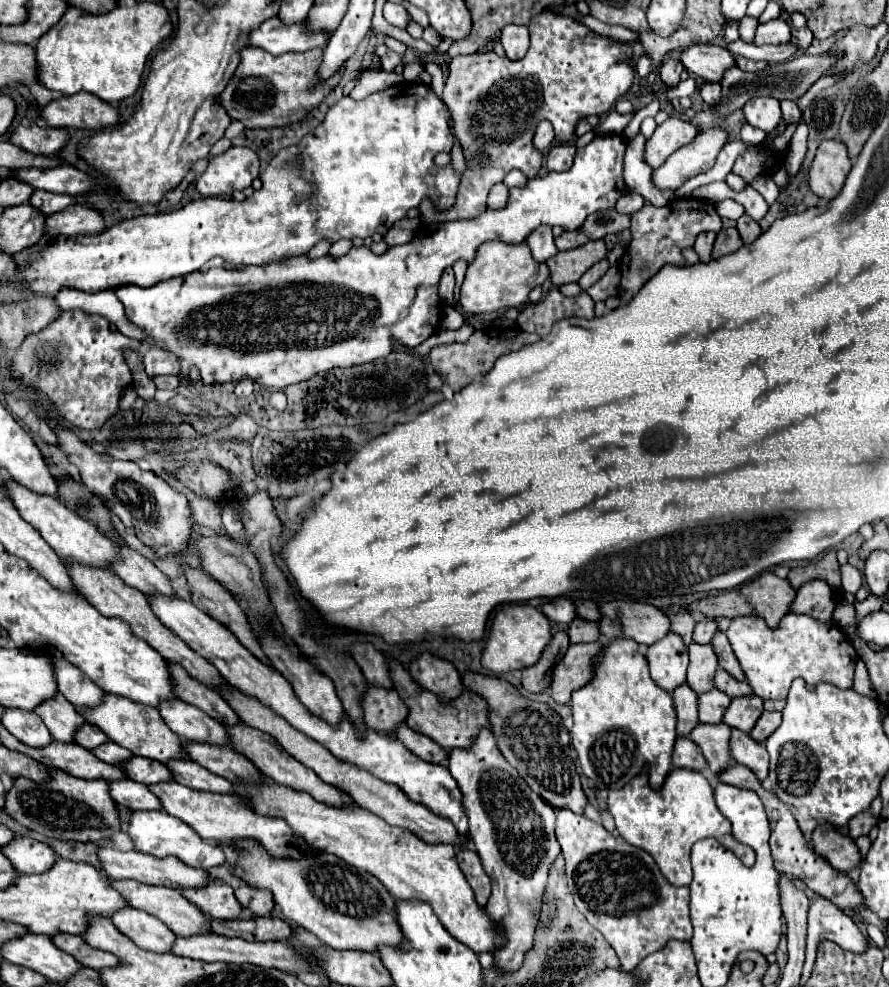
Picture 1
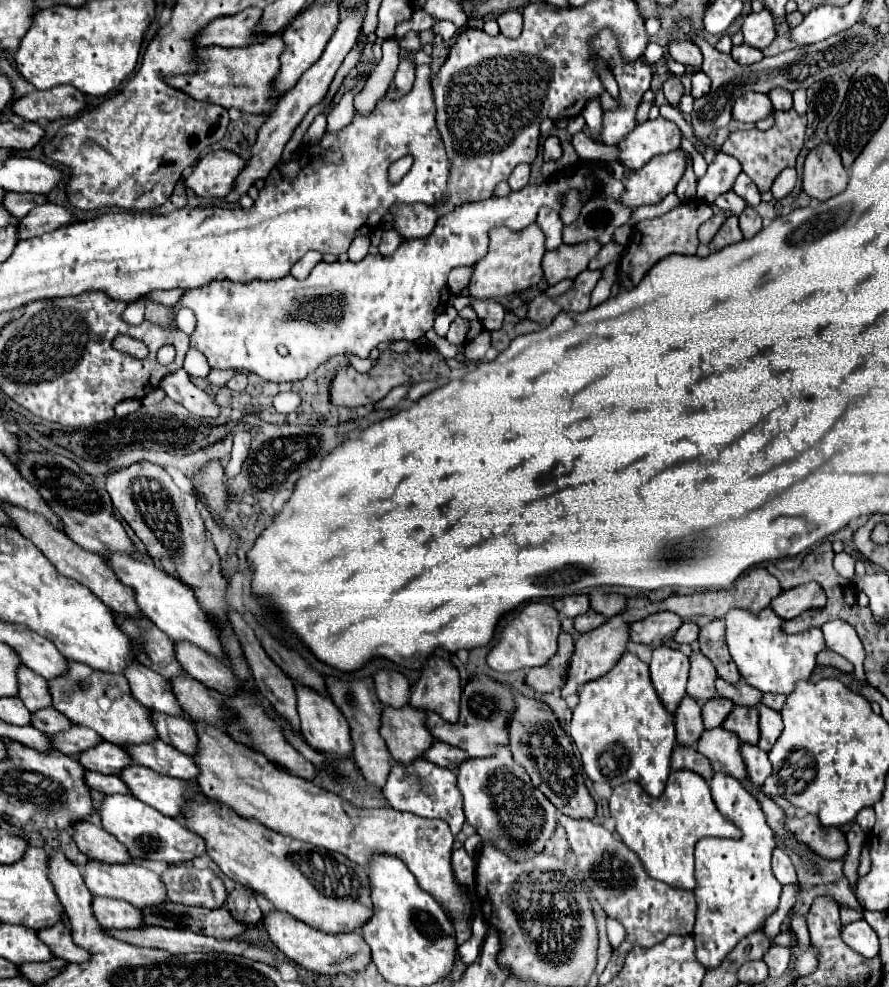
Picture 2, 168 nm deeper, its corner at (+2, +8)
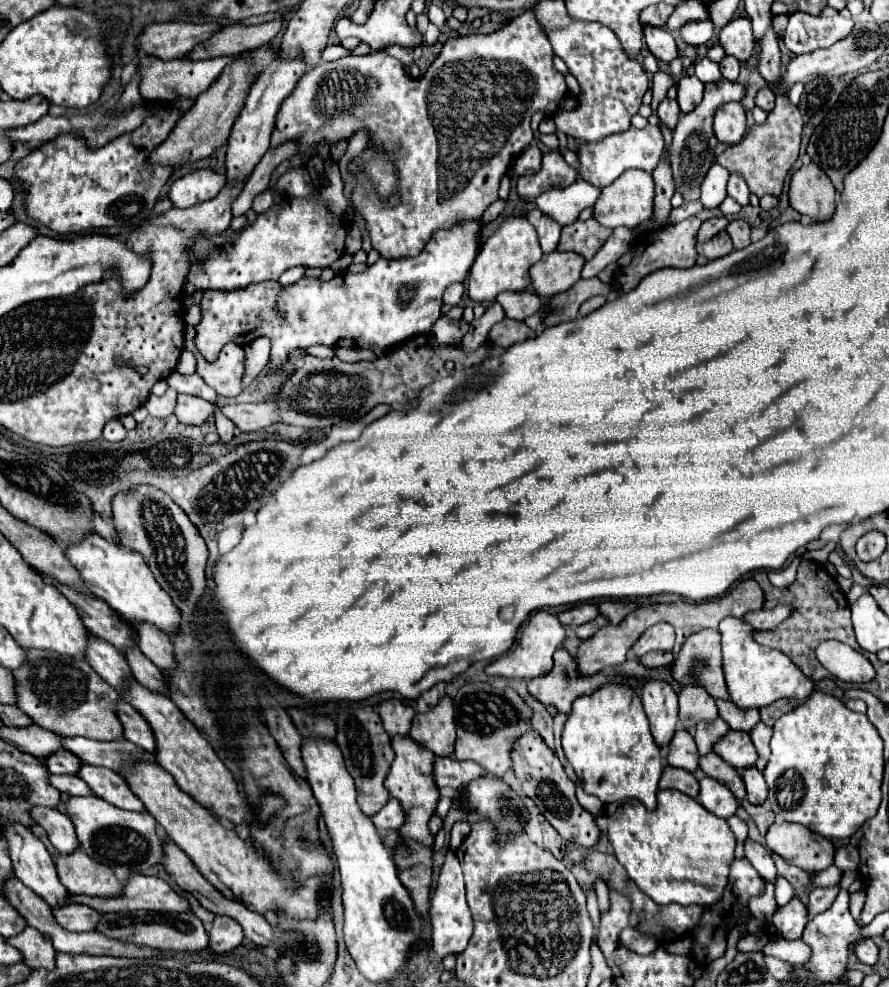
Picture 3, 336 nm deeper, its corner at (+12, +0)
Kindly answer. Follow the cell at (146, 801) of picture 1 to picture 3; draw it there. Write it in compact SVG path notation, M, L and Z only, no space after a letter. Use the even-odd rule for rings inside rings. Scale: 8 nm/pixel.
M51 774L51 778L49 778L49 782L57 788L57 790L61 790L61 792L65 792L65 794L69 794L69 796L91 796L91 788L87 786L87 782L83 782L81 778L77 778L77 776L53 776Z

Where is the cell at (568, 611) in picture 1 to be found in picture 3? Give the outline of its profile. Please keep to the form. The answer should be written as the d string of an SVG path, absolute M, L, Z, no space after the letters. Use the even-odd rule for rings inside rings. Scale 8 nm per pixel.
M583 602L583 604L577 604L577 606L569 608L569 610L559 612L557 618L559 618L561 624L575 628L575 626L581 626L581 624L593 620L597 614L599 614L599 610L597 610L595 602Z

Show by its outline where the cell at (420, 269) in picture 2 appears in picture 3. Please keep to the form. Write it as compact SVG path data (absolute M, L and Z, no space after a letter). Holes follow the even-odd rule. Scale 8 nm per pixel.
M481 218L459 222L449 230L437 230L419 256L379 258L365 272L359 272L359 274L341 272L341 274L335 274L329 282L321 278L301 278L299 282L291 286L281 286L279 282L259 282L243 290L231 290L231 292L205 290L203 300L201 300L201 320L195 326L197 330L195 344L207 362L215 362L225 344L235 342L239 346L245 346L265 336L271 340L271 358L269 358L271 370L283 370L293 350L301 350L301 348L315 346L315 344L323 344L331 348L355 348L355 350L377 348L381 352L395 348L413 336L431 332L431 326L435 324L435 320L441 318L443 290L449 284L463 282L469 276L469 270L479 252L477 240L483 228L487 228L487 224L483 224ZM401 288L411 290L409 300L401 300L399 296Z

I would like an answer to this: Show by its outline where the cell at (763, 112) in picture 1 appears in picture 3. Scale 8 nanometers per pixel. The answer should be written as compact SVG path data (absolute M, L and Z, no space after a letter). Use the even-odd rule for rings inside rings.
M727 102L719 106L715 112L715 136L719 142L735 144L743 138L747 124L745 124L745 108L739 102Z

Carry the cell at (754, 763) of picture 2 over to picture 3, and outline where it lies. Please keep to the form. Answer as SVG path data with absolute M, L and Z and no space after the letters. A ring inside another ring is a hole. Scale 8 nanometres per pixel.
M751 766L741 772L741 778L747 788L747 800L751 804L763 804L767 798L767 782L765 782L763 774L755 766Z

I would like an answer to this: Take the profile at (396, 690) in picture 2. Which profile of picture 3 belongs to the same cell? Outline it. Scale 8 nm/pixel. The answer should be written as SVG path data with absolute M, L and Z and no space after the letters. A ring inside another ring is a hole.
M383 700L379 702L379 716L383 720L383 728L389 736L393 734L409 734L411 718L415 716L415 710L411 706L405 706L401 700Z

